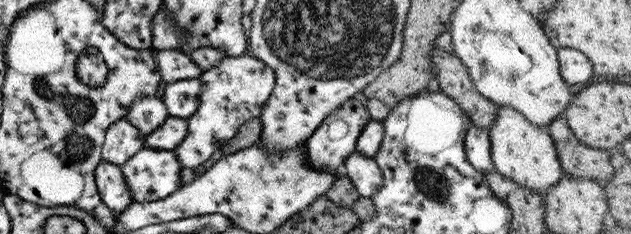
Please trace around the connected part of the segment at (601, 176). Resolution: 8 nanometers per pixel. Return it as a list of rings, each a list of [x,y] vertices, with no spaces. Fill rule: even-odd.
[[[565,116],[553,120],[547,128],[555,143],[564,172],[575,178],[587,178],[601,185],[611,180],[611,151],[583,144],[570,129]]]

